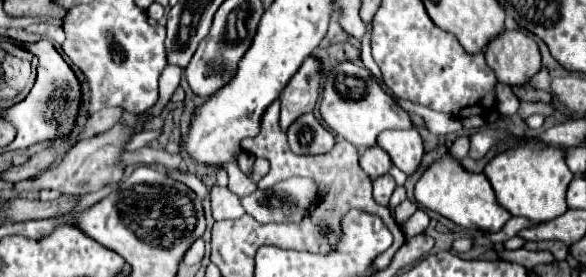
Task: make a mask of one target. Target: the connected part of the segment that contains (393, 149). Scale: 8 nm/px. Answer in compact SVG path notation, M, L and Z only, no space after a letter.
M386 130L378 136L378 146L390 154L394 166L398 166L406 176L420 170L424 144L418 130Z

